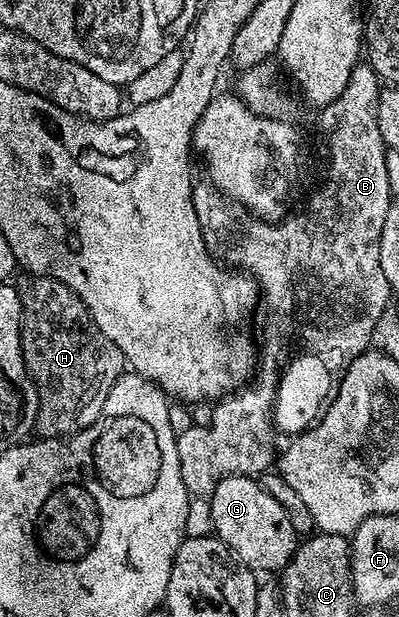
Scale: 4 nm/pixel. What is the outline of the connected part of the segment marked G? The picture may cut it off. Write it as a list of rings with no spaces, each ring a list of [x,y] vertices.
[[[230,475],[221,480],[211,492],[211,512],[213,513],[214,534],[226,545],[231,554],[252,572],[282,572],[287,562],[293,557],[297,546],[297,533],[289,523],[290,513],[278,504],[268,491],[263,490],[262,482],[250,475]]]

